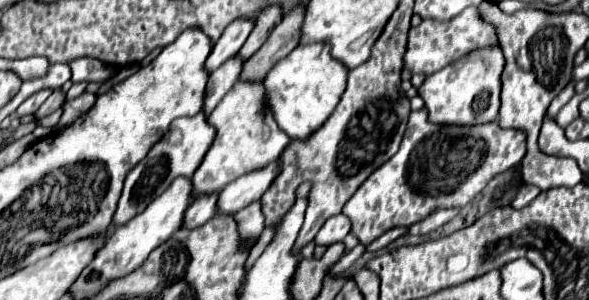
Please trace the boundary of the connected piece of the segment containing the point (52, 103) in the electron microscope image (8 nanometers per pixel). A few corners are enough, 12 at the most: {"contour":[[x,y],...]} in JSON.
{"contour":[[60,89],[42,103],[34,113],[34,121],[48,117],[66,101]]}

